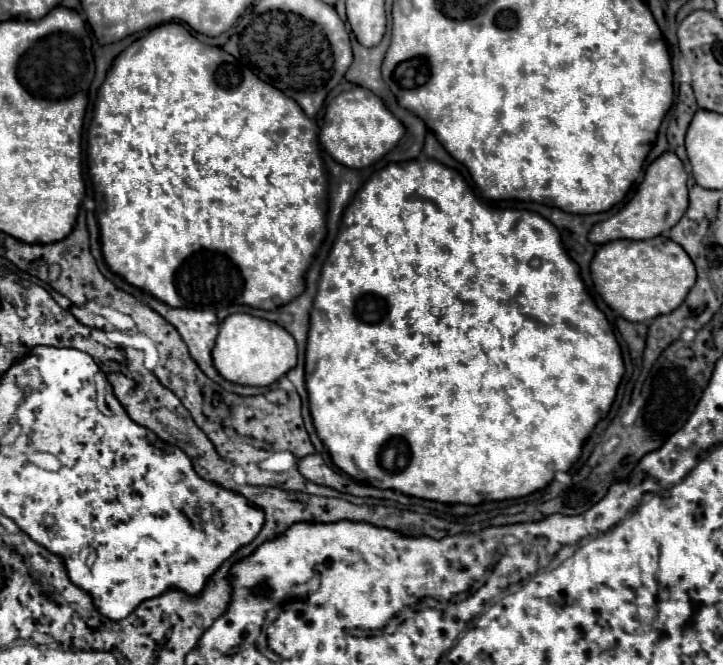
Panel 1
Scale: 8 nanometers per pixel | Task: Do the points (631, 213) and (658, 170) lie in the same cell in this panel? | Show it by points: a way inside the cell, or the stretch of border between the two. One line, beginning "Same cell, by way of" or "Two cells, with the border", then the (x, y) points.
Same cell, by way of (645, 191)

